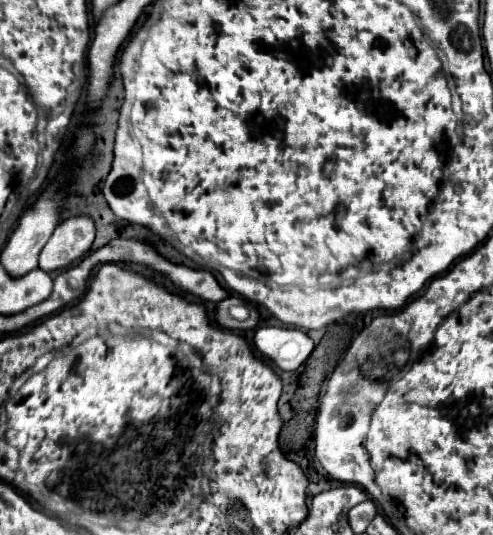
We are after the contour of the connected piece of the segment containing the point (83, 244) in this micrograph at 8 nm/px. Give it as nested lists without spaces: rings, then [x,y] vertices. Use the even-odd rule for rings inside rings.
[[[88,215],[64,219],[40,251],[40,267],[50,273],[84,257],[94,241],[94,221]]]

